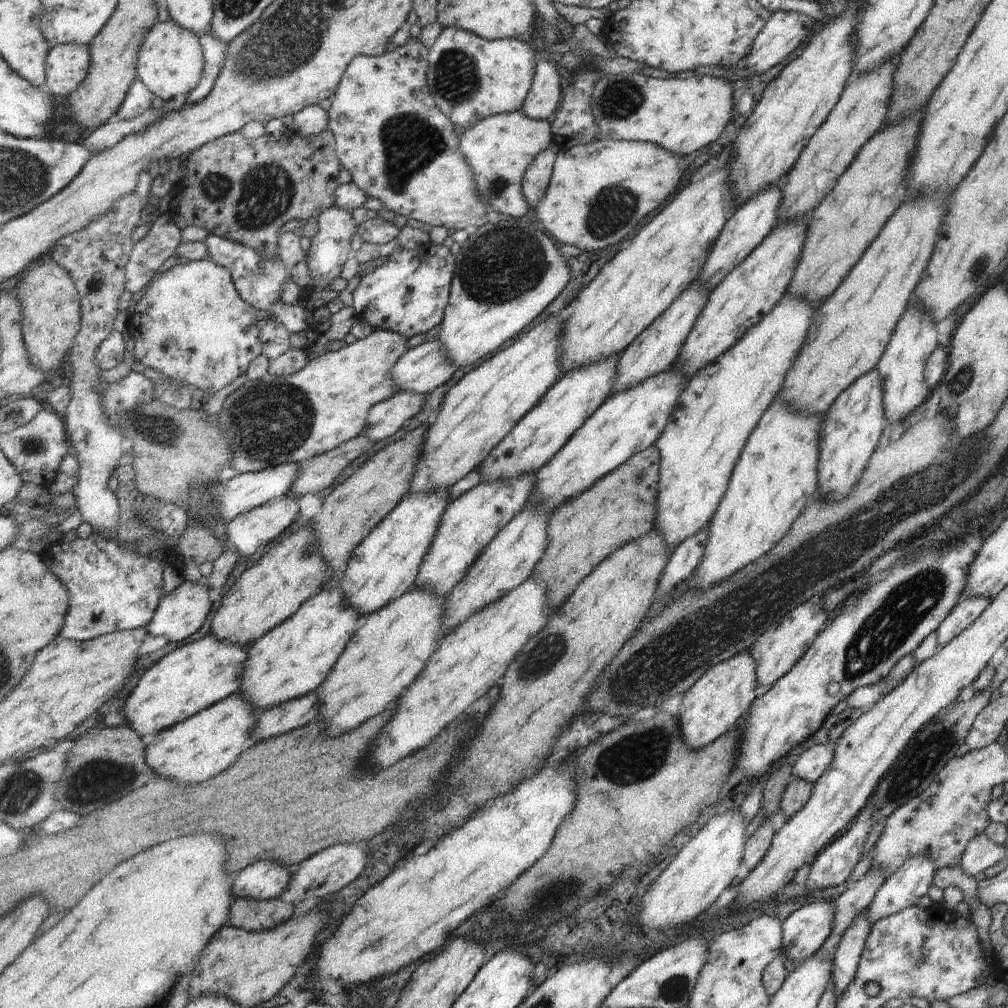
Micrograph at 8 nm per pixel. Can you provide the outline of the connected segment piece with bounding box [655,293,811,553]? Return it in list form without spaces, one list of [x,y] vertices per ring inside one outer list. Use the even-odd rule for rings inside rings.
[[[785,293],[775,308],[733,347],[687,380],[680,402],[655,444],[661,453],[656,529],[665,536],[672,553],[711,522],[748,436],[774,399],[785,372],[793,366],[793,358],[805,342],[809,314],[809,302]]]

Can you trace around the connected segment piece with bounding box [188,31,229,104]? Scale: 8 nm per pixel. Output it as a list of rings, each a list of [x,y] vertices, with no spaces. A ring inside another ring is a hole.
[[[212,31],[200,36],[200,42],[204,49],[205,72],[199,86],[189,96],[188,104],[199,104],[213,92],[215,82],[227,62],[227,52],[229,52],[229,42],[221,42]]]

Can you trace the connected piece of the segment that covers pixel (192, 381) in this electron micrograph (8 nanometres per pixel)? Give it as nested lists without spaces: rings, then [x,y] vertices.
[[[207,257],[206,259],[195,262],[176,264],[172,269],[168,269],[166,272],[157,273],[155,278],[149,283],[147,291],[136,304],[134,311],[128,316],[129,321],[126,335],[129,338],[131,350],[135,355],[135,359],[139,360],[145,367],[153,368],[153,370],[160,372],[164,380],[190,386],[192,389],[199,388],[199,390],[209,397],[213,396],[215,392],[219,393],[219,390],[224,390],[225,386],[231,384],[233,380],[237,380],[239,376],[247,374],[253,361],[263,356],[264,341],[261,339],[261,328],[257,328],[257,324],[255,324],[259,321],[257,320],[256,312],[257,309],[249,304],[248,301],[245,301],[244,297],[242,297],[237,290],[236,284],[233,282],[232,272],[229,272],[228,268],[223,268],[223,266],[217,264],[216,260],[211,260],[211,258]]]

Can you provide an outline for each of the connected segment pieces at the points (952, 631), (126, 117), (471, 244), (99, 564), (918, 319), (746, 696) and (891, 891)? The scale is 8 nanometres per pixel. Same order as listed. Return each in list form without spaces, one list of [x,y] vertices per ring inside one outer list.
[[[985,596],[963,597],[959,600],[936,628],[936,649],[943,648],[947,642],[961,634],[985,610],[989,601]]]
[[[139,78],[132,84],[129,89],[125,102],[121,106],[120,112],[114,120],[121,122],[131,122],[135,118],[139,118],[143,113],[146,113],[153,106],[159,104],[156,94],[153,94],[147,85]]]
[[[487,223],[477,229],[474,229],[470,233],[469,240],[466,240],[461,244],[461,249],[456,255],[456,275],[454,276],[452,282],[452,292],[451,298],[449,299],[448,310],[445,313],[445,320],[443,320],[440,331],[441,342],[443,342],[443,346],[447,348],[447,356],[453,360],[453,364],[458,368],[465,368],[465,366],[469,366],[469,364],[475,364],[475,362],[479,362],[479,360],[483,360],[483,358],[487,358],[489,354],[493,354],[493,352],[497,352],[505,342],[509,342],[509,340],[513,340],[523,328],[527,328],[563,290],[565,290],[565,286],[569,284],[569,266],[572,261],[565,261],[561,257],[561,252],[558,248],[555,248],[555,244],[551,237],[546,232],[540,231],[537,229],[537,232],[525,232],[525,230],[519,230],[519,228],[499,228],[499,226],[491,226],[491,223]]]
[[[95,532],[86,539],[77,538],[73,542],[52,543],[41,551],[41,555],[69,590],[69,612],[65,616],[61,636],[69,640],[87,642],[109,633],[149,626],[156,615],[157,607],[163,598],[161,590],[165,563],[152,555],[140,556],[134,546],[118,540],[108,540]]]
[[[917,304],[907,307],[894,326],[894,332],[877,361],[877,374],[881,377],[881,398],[883,416],[887,424],[898,428],[904,418],[929,397],[929,390],[923,380],[923,369],[927,356],[938,345],[935,334],[936,322]]]
[[[749,650],[708,668],[705,674],[693,683],[693,688],[683,695],[677,715],[683,742],[691,750],[699,750],[719,739],[747,714],[748,708],[755,701],[757,687],[756,663]]]
[[[927,854],[911,856],[909,860],[905,860],[881,883],[864,910],[869,922],[873,924],[885,916],[915,906],[919,898],[927,894],[927,888],[937,869],[935,862]]]

